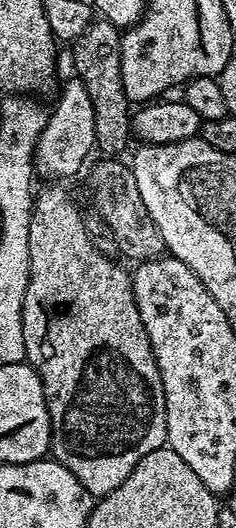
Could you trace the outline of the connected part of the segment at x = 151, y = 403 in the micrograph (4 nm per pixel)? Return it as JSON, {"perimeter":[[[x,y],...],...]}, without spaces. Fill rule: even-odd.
{"perimeter":[[[47,185],[43,192],[35,195],[35,208],[31,211],[29,221],[29,289],[25,289],[23,302],[23,325],[25,337],[26,362],[31,364],[41,377],[41,385],[45,389],[45,401],[51,418],[51,450],[50,458],[65,465],[92,497],[102,497],[113,493],[129,473],[145,457],[145,453],[153,453],[167,441],[167,418],[165,417],[165,389],[161,385],[161,369],[157,369],[157,361],[153,357],[153,345],[149,345],[149,333],[145,333],[145,325],[141,321],[141,313],[137,313],[137,301],[133,297],[131,275],[122,267],[122,262],[114,263],[97,244],[91,240],[83,219],[79,216],[79,207],[71,200],[69,192],[63,185]]]}

